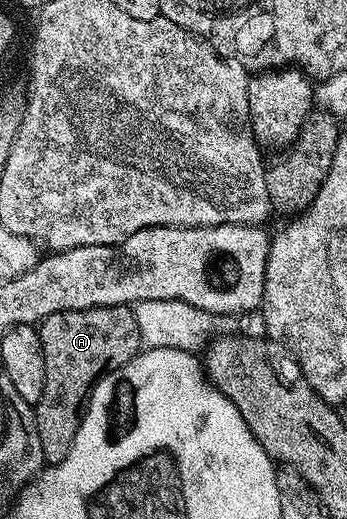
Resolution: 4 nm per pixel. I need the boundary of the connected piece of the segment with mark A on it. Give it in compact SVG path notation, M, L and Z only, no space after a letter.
M129 306L52 313L37 324L37 329L40 349L44 349L44 394L33 406L43 457L47 464L52 464L68 457L94 384L107 368L132 361L144 344Z

